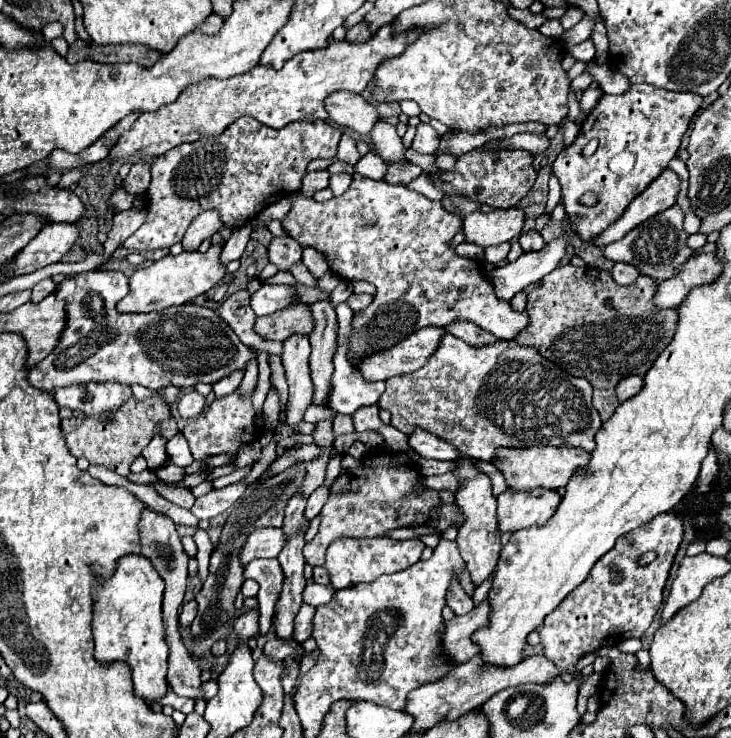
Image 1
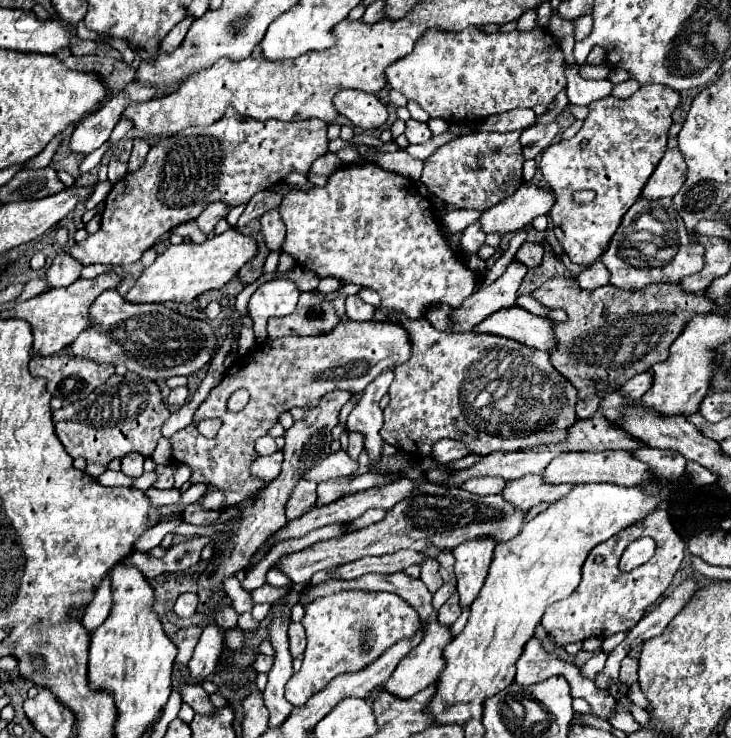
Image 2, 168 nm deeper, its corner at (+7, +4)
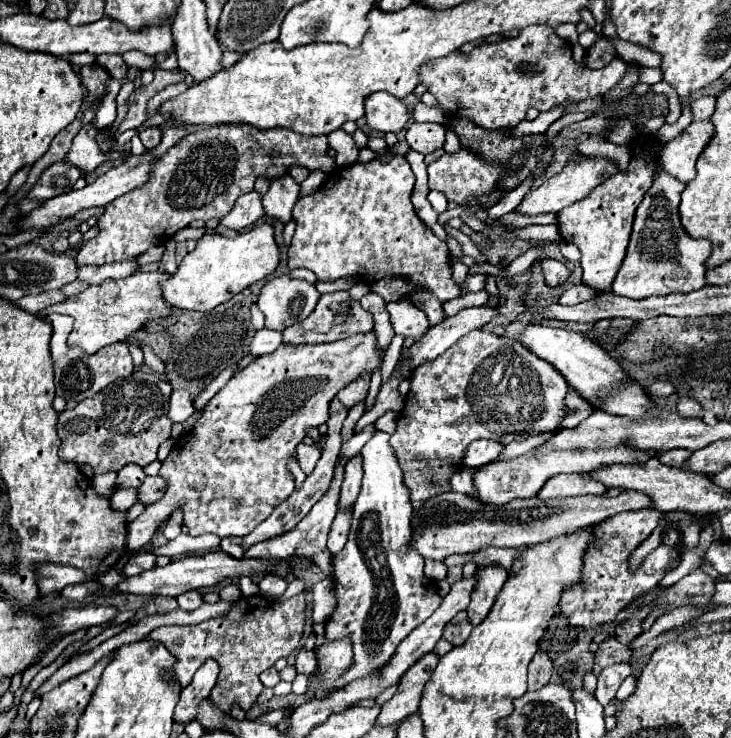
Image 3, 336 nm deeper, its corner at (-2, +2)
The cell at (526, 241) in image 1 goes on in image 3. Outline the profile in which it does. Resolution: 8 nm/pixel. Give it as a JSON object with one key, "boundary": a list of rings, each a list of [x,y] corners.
{"boundary":[[[542,259],[540,261],[540,267],[542,267],[542,273],[544,273],[544,279],[550,287],[556,287],[556,285],[562,285],[570,271],[564,267],[564,263],[560,261],[554,261],[554,259]]]}

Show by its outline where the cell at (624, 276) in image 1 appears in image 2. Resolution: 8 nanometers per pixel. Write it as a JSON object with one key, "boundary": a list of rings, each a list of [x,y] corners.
{"boundary":[[[597,261],[595,265],[583,269],[579,275],[577,275],[577,285],[581,289],[597,289],[597,287],[603,287],[609,283],[609,271],[607,267],[603,267],[601,261]]]}

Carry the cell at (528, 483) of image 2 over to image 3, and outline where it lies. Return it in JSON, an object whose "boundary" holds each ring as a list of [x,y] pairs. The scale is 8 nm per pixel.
{"boundary":[[[562,473],[550,477],[544,487],[536,493],[538,499],[562,499],[562,497],[576,497],[576,495],[602,495],[604,485],[598,481],[588,481],[580,473]]]}

